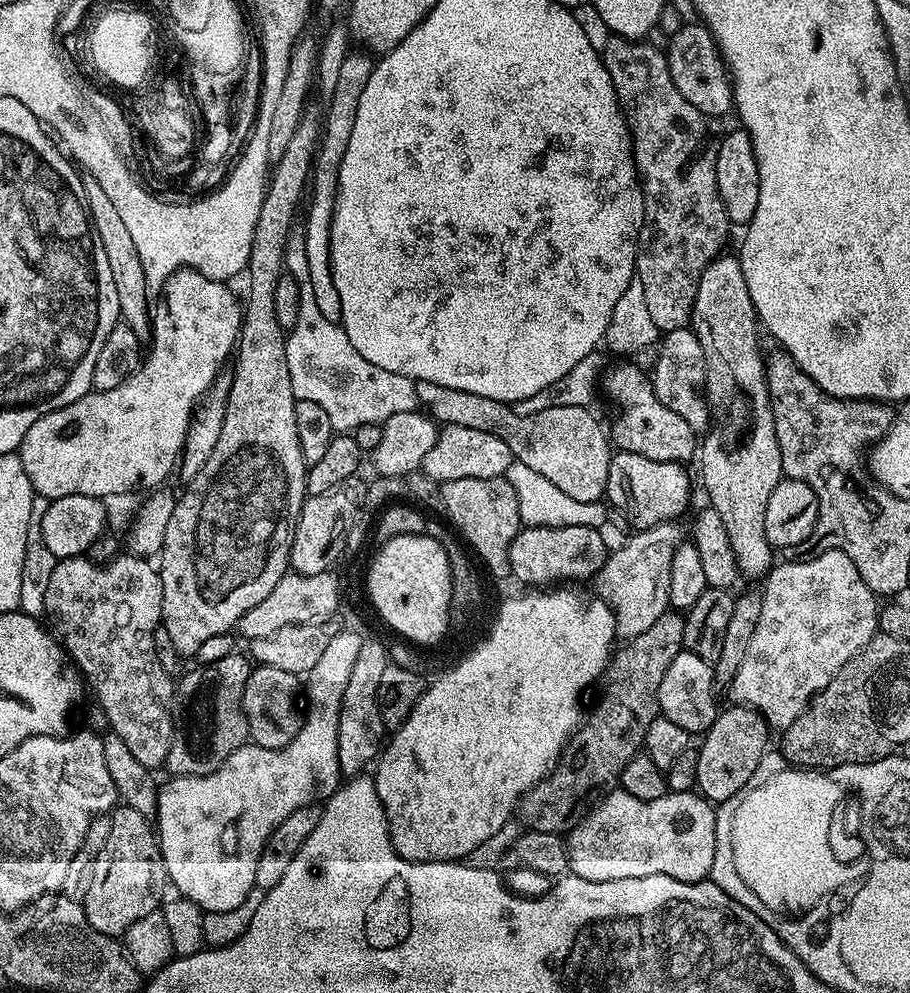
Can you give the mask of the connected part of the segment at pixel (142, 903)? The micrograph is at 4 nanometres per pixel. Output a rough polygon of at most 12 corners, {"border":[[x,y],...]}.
{"border":[[113,807],[82,903],[120,938],[170,881],[149,817]]}

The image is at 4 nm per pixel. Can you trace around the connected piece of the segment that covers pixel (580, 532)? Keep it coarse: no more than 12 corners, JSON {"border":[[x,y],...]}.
{"border":[[521,527],[511,575],[524,586],[591,581],[601,529]]}

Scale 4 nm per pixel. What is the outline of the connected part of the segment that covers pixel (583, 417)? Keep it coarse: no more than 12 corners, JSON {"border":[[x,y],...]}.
{"border":[[417,380],[439,425],[501,438],[578,502],[604,497],[612,444],[592,410],[520,415]]}

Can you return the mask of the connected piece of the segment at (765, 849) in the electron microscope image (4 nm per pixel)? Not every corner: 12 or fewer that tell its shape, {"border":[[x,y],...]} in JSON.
{"border":[[835,775],[748,788],[734,866],[772,914],[828,892]]}

